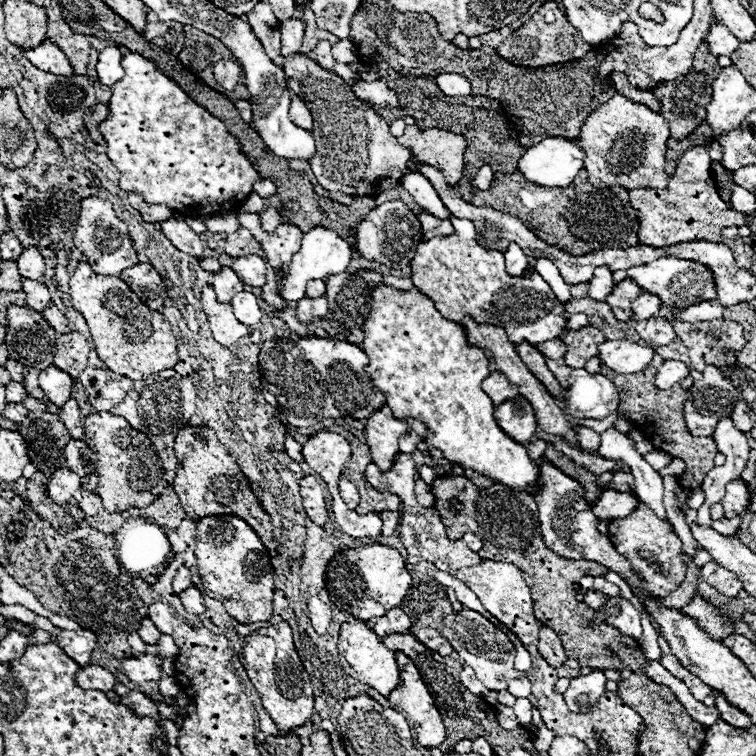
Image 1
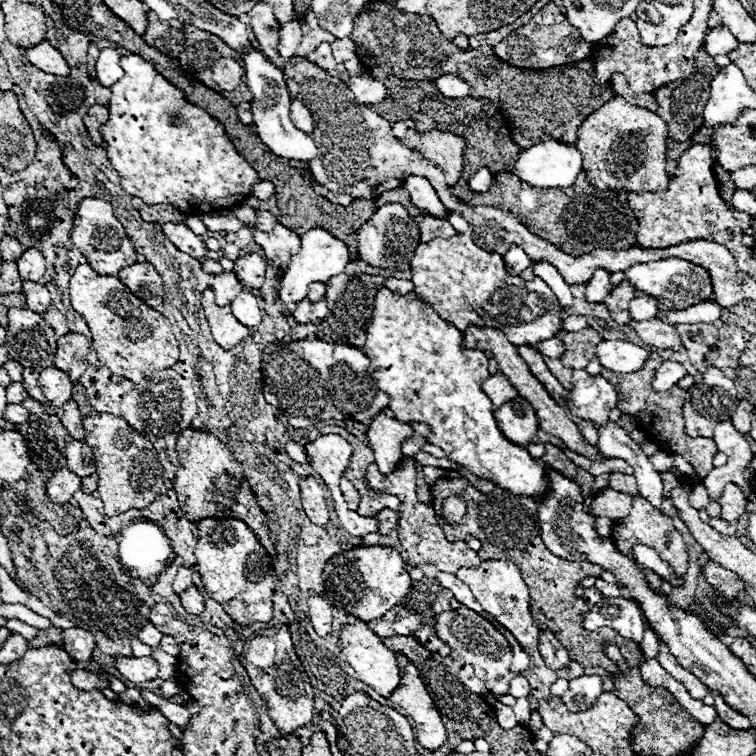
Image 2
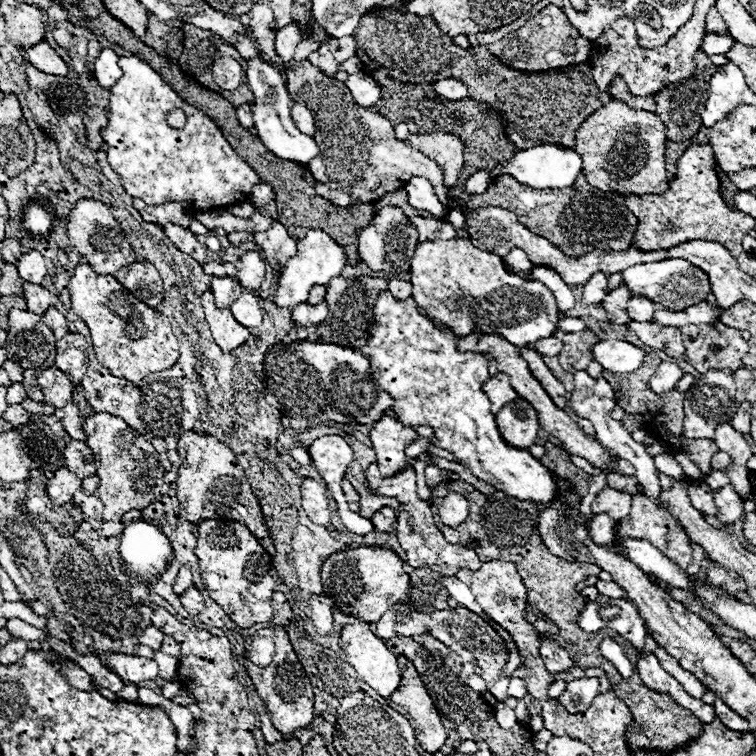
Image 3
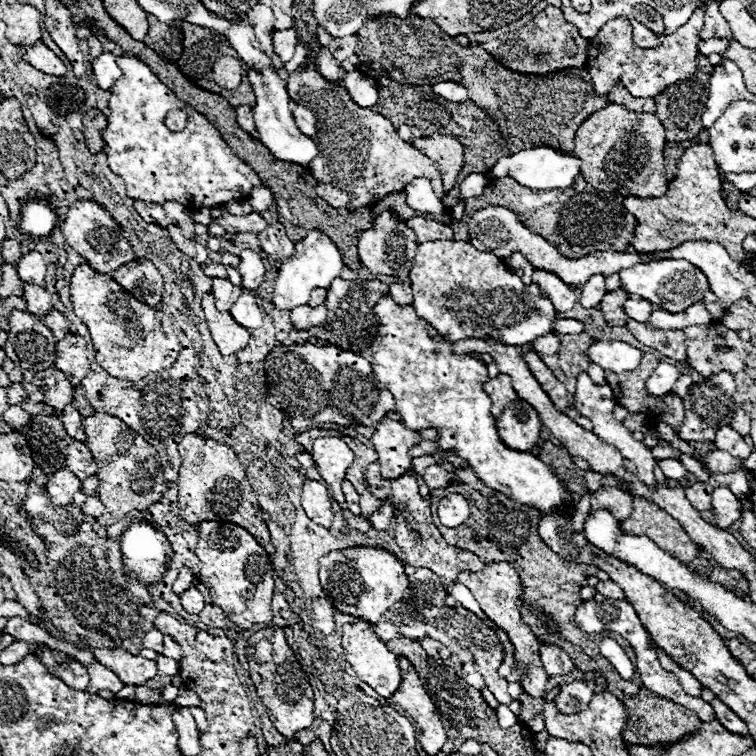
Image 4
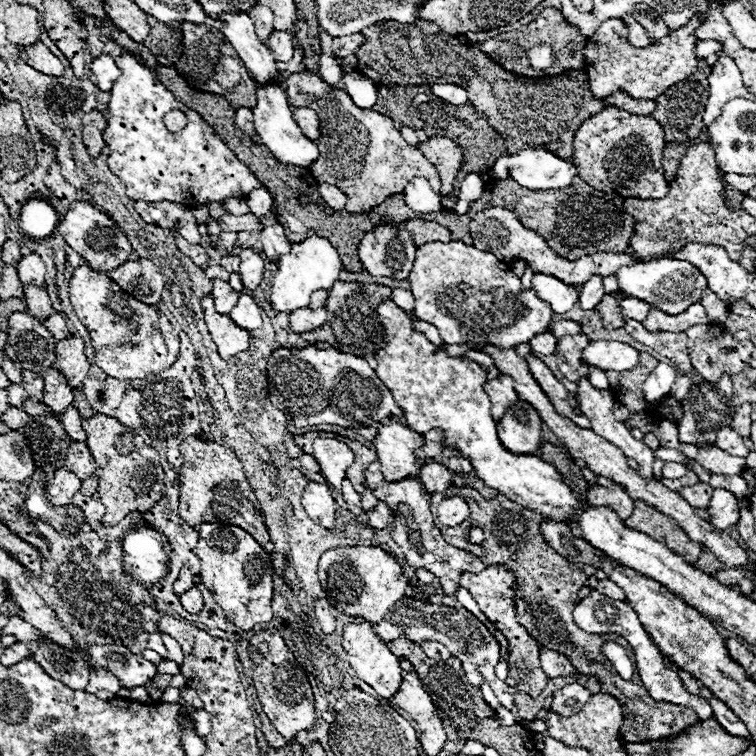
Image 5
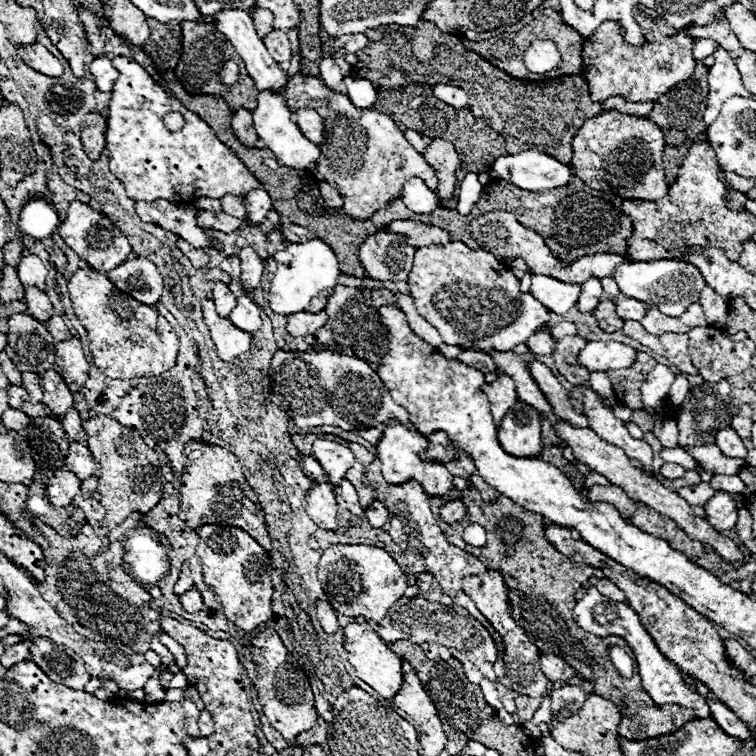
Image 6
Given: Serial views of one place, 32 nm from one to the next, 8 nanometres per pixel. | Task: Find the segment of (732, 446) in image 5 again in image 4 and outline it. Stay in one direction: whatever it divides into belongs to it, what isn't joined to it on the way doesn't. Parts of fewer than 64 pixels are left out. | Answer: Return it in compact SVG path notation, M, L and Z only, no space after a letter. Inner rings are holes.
M722 426L722 428L718 428L714 444L716 444L716 448L726 450L728 454L738 456L738 458L748 458L750 452L752 452L750 446L744 442L744 438L742 438L736 430L732 430L730 426Z

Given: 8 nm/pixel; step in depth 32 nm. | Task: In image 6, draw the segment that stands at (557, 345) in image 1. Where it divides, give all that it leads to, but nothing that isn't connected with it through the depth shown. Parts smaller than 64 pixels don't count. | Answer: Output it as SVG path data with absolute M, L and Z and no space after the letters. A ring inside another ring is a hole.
M544 330L536 332L530 336L530 340L526 342L528 350L534 354L534 356L540 356L540 354L552 354L554 352L554 338L550 336L550 332L546 334Z

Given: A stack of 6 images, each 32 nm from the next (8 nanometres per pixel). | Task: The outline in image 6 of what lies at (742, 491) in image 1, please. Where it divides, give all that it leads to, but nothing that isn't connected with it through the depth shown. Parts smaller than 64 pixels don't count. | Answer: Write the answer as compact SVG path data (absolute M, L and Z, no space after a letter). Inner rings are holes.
M718 490L716 496L712 496L706 502L704 512L706 512L708 524L712 524L712 528L716 528L718 532L734 528L736 518L738 518L736 502L732 500L732 496L728 492L722 492L722 490Z

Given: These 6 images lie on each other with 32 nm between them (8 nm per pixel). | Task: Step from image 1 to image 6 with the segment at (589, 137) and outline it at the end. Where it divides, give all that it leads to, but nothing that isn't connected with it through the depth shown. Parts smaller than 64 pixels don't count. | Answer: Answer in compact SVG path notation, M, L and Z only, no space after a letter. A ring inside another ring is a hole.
M604 112L584 122L572 140L572 168L584 184L594 190L620 196L622 200L662 200L668 194L662 152L664 136L646 118Z

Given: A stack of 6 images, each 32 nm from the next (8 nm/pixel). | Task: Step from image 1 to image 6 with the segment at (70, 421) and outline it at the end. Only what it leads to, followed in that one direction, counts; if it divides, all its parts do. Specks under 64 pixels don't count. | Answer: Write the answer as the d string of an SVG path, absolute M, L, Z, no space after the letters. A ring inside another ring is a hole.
M70 408L64 418L60 418L60 424L62 424L64 432L68 432L68 438L70 438L72 442L86 444L88 436L84 434L84 430L82 430L82 418L78 416L78 412L76 412L74 408Z

